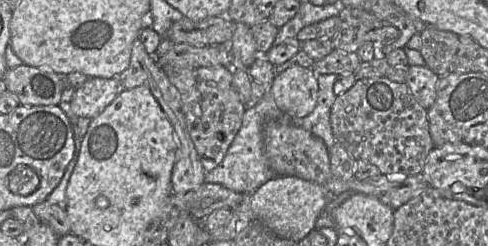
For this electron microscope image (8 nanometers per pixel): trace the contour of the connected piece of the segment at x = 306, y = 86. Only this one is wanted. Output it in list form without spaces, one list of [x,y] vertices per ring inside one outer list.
[[[292,66],[277,74],[271,92],[279,109],[290,116],[309,115],[317,105],[318,75],[312,67],[301,66]]]

